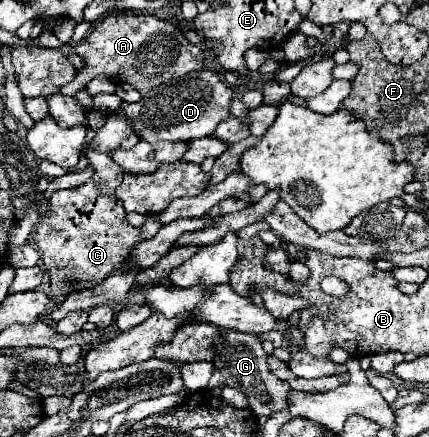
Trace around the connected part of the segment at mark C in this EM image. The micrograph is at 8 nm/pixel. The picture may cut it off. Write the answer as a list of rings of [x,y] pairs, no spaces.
[[[91,150],[89,166],[93,168],[93,176],[83,186],[75,190],[57,190],[49,198],[47,212],[39,218],[33,234],[35,248],[51,278],[51,296],[57,300],[103,282],[119,268],[137,242],[153,238],[161,228],[159,222],[155,222],[157,216],[151,216],[151,222],[143,224],[143,228],[135,228],[127,222],[123,202],[115,196],[123,172],[111,162],[111,156]]]

